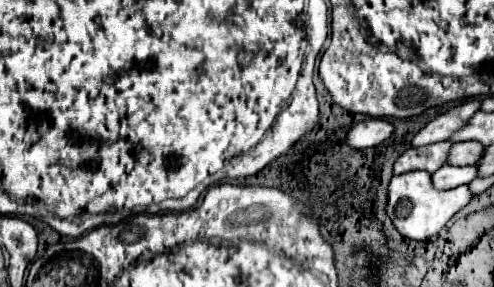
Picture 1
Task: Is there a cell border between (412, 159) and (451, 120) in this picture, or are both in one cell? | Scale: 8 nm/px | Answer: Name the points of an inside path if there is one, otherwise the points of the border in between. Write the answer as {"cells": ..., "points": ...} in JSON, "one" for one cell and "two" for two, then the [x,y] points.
{"cells":"two","points":[[411,146],[423,147],[426,145],[431,145],[434,143],[450,140]]}

